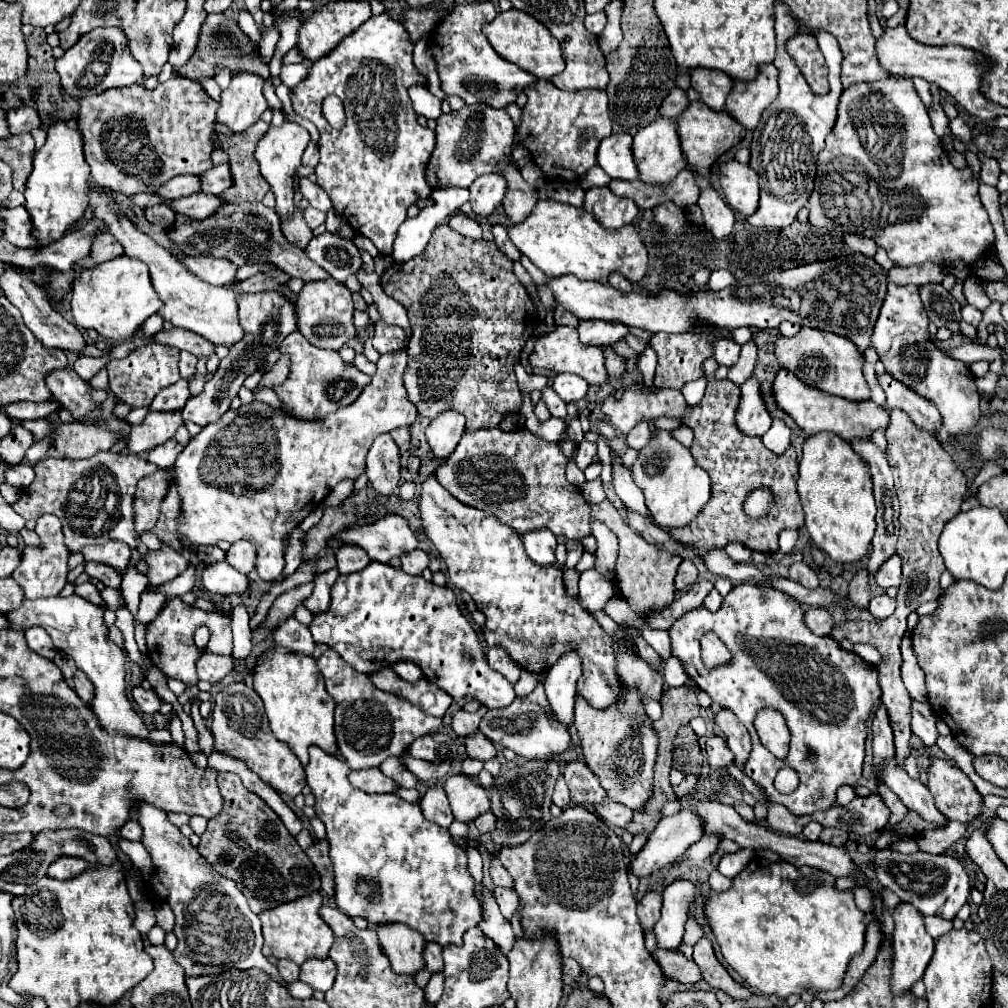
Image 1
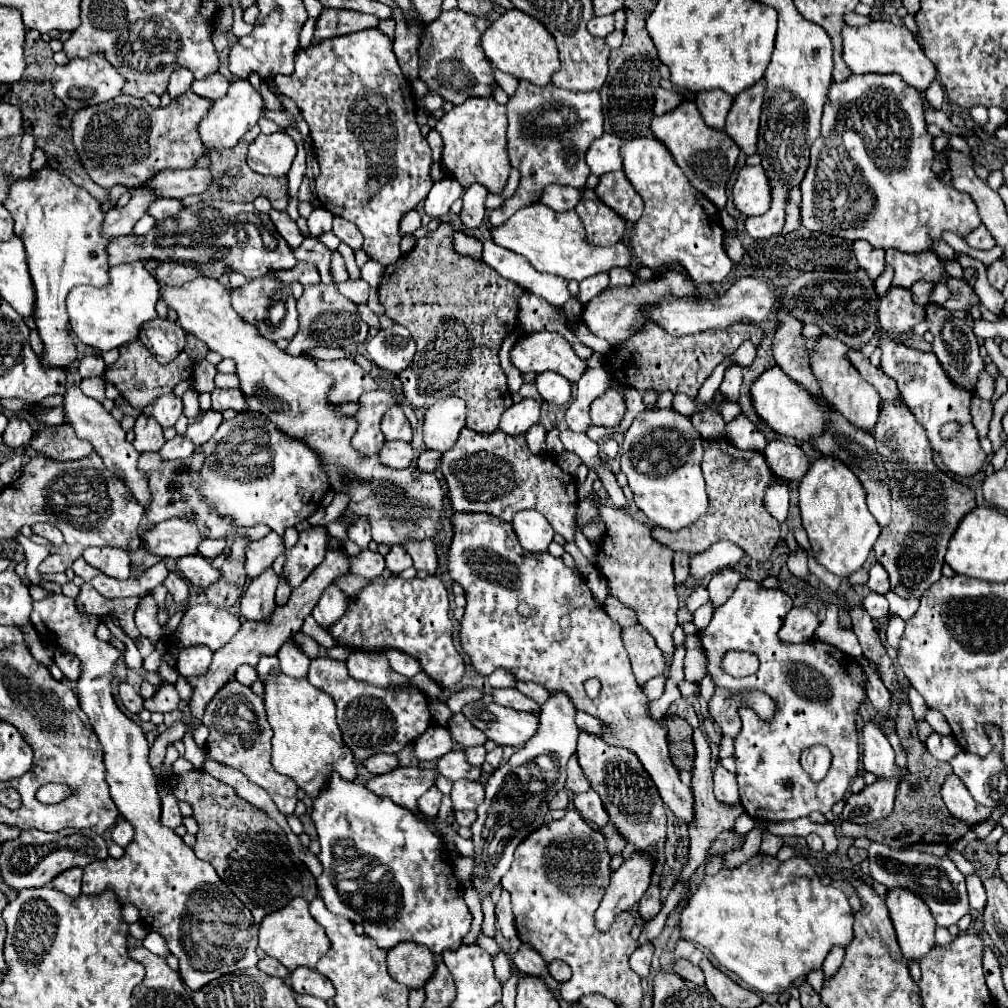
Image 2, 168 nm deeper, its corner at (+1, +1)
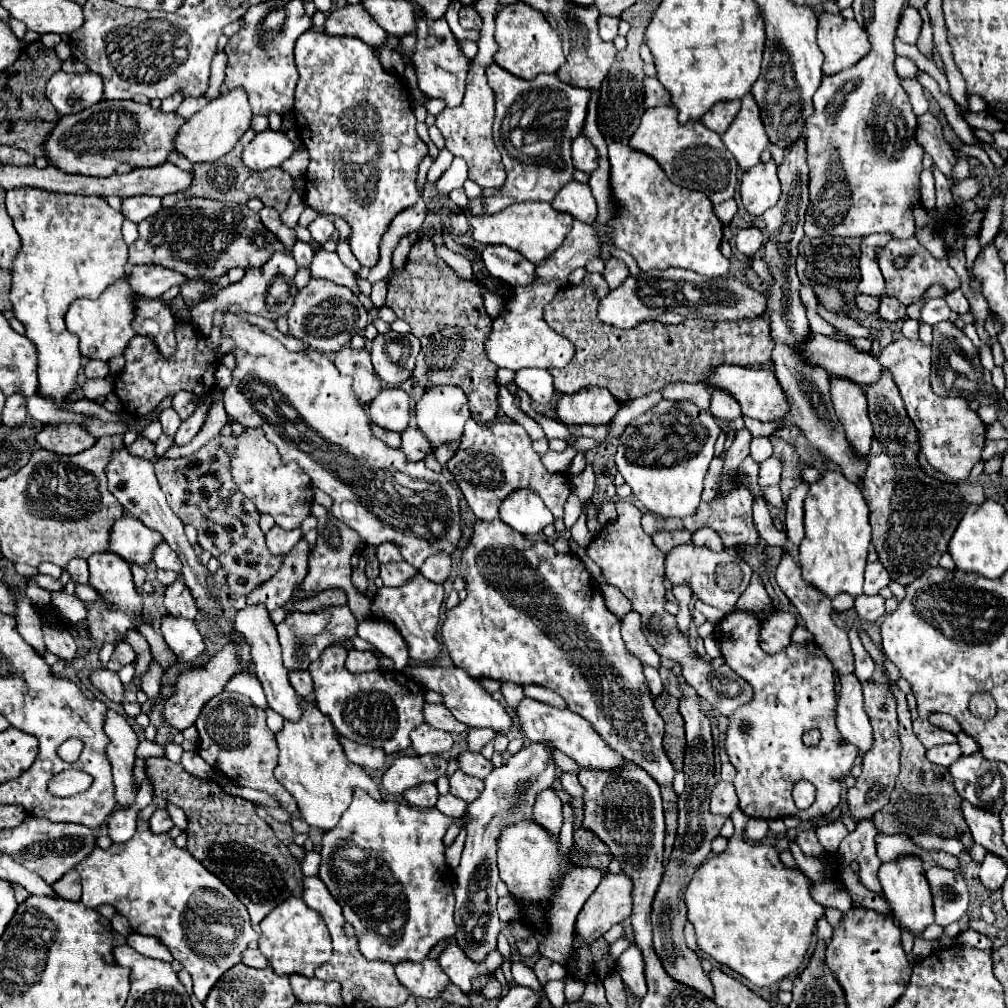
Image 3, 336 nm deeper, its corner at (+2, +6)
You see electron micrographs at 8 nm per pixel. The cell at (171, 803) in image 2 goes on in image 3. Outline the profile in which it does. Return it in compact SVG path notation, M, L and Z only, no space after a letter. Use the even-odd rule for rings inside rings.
M156 809L154 815L150 817L150 829L154 833L166 833L172 827L174 827L174 823L172 823L172 819L170 819L170 815L168 815L166 809Z

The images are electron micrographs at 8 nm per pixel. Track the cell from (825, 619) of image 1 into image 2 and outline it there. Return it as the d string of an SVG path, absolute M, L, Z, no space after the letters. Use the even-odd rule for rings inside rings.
M793 608L785 616L785 624L779 630L783 644L801 644L813 638L815 628L819 626L817 616L807 608Z

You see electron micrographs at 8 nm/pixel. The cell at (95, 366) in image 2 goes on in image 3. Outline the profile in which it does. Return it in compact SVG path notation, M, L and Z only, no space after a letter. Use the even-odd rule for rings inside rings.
M88 361L84 367L86 377L106 377L108 375L108 363L104 361Z

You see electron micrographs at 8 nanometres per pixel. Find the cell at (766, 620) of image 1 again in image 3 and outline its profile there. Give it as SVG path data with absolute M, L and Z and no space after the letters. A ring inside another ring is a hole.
M734 609L728 615L724 615L722 621L718 621L712 633L714 639L718 641L726 665L754 687L752 703L732 713L724 741L730 763L738 771L734 779L736 795L740 799L740 809L748 817L770 821L782 819L786 815L796 815L802 821L810 821L814 817L830 813L840 803L842 793L840 779L850 773L854 759L858 757L858 749L852 743L848 743L836 727L836 671L832 667L832 661L824 655L824 651L814 641L810 641L810 643L792 643L784 651L768 655L760 649L760 627L762 627L760 613ZM742 723L746 723L748 727L742 729ZM810 729L820 729L822 733L822 739L816 747L802 745L802 733ZM798 779L806 779L816 787L816 801L812 803L810 809L804 811L800 811L792 799L792 787Z

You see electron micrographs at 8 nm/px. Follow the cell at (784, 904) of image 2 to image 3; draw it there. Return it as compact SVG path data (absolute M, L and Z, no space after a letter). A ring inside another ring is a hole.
M740 809L734 811L730 817L732 817L734 823L736 823L736 833L734 833L734 837L728 839L726 851L720 853L720 855L716 855L716 857L710 857L708 861L704 861L704 863L696 869L692 881L690 881L688 889L686 889L688 921L690 921L690 923L694 925L694 929L696 929L696 939L698 939L700 951L704 951L704 953L706 953L708 957L712 957L714 961L718 961L718 963L722 963L722 965L728 965L730 969L734 969L736 973L740 973L742 977L746 977L752 985L756 985L756 987L770 987L770 985L774 985L774 983L780 983L780 981L782 981L784 977L788 977L790 973L798 971L798 967L800 967L800 963L804 961L806 951L808 951L808 947L810 947L814 927L816 927L816 923L820 921L820 917L826 913L826 907L820 905L820 903L816 903L816 901L812 899L812 881L810 881L800 869L788 869L788 867L784 867L784 863L780 861L778 851L776 851L774 847L770 847L770 845L752 845L752 843L748 843L748 841L744 839L742 831L744 831L744 823L746 823L744 817L746 817L746 815L744 815Z

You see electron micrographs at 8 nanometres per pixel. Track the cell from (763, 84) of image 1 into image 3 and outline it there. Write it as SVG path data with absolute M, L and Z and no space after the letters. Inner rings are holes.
M750 93L742 99L742 109L732 121L732 127L722 135L722 141L742 169L750 169L760 161L768 137L760 121L760 109Z

